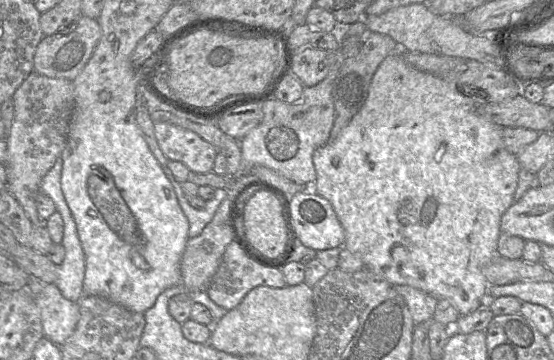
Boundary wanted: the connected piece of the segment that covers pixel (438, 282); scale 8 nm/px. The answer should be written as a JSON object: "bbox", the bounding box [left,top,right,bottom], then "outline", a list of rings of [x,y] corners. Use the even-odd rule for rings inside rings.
{"bbox":[311,48,521,316],"outline":[[[399,48],[378,66],[364,104],[348,125],[333,142],[317,148],[313,153],[316,180],[311,189],[331,203],[344,229],[345,238],[342,247],[358,255],[366,268],[381,275],[392,285],[409,285],[438,300],[448,299],[460,316],[472,313],[483,306],[490,284],[483,275],[482,269],[497,256],[497,244],[501,232],[500,220],[504,212],[513,204],[521,169],[516,155],[510,153],[504,145],[503,127],[479,114],[477,106],[477,100],[464,95],[454,83],[410,66]]]}

